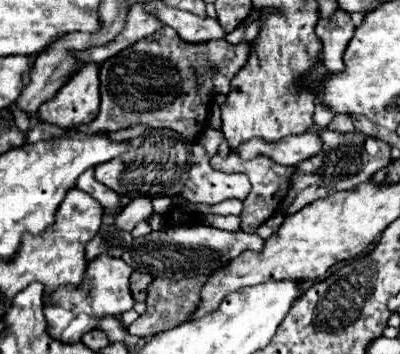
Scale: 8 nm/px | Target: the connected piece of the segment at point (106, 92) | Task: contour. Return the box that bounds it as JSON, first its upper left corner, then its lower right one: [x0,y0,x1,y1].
[75,26,251,142]

